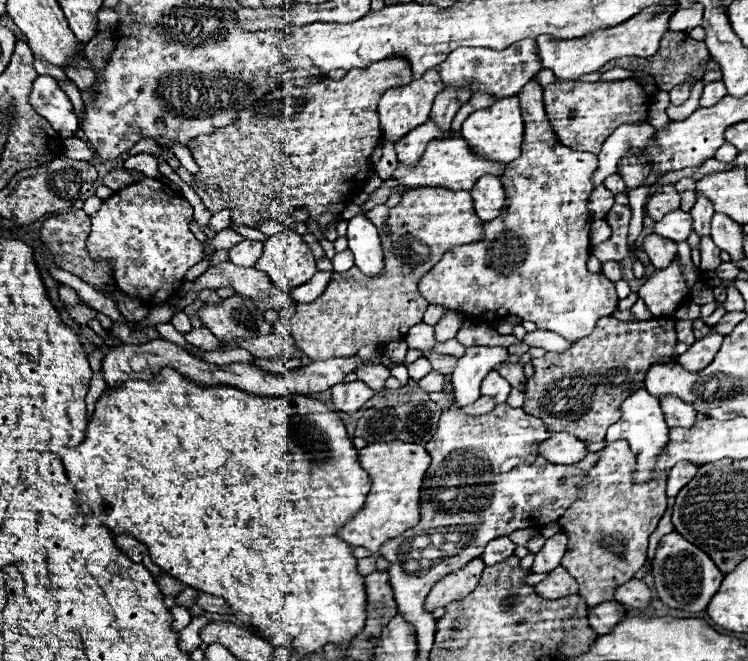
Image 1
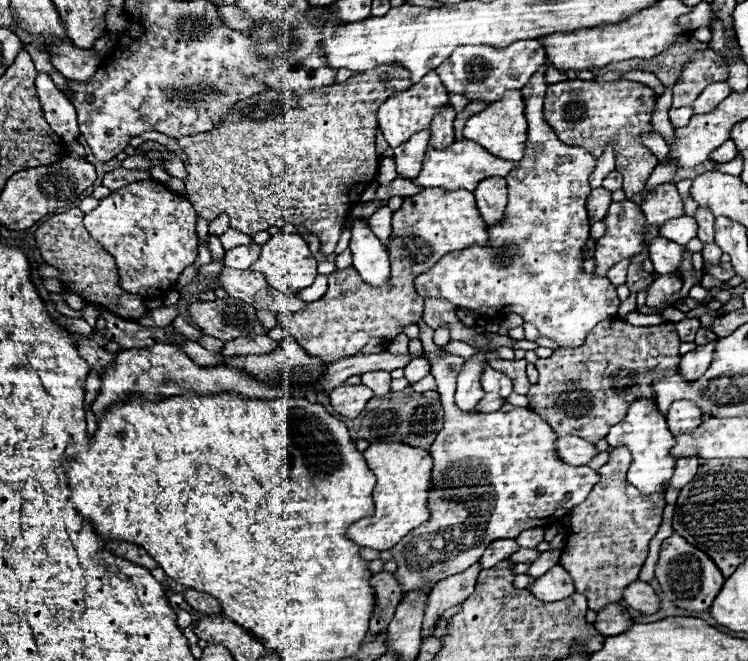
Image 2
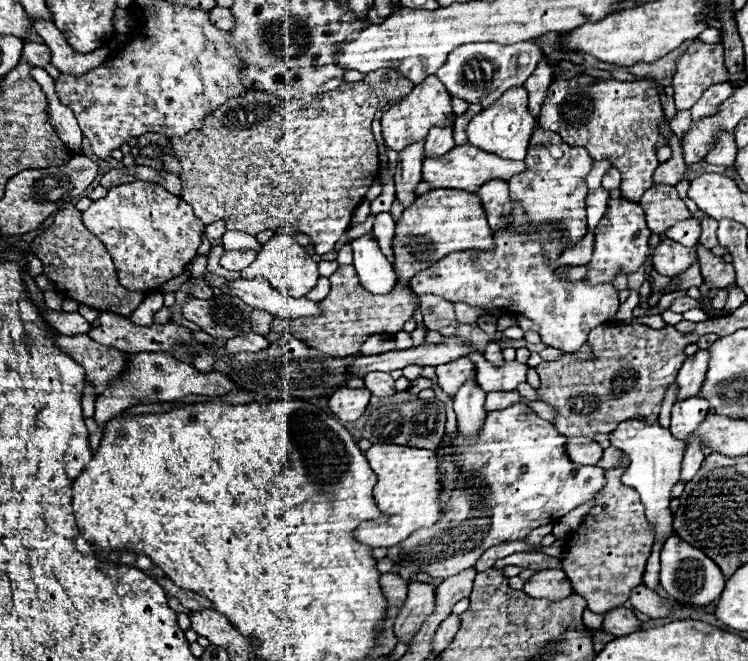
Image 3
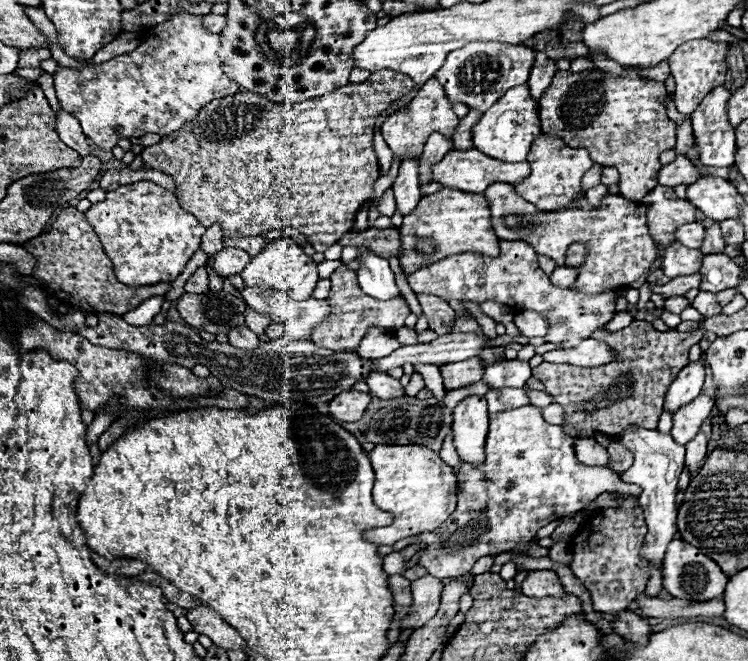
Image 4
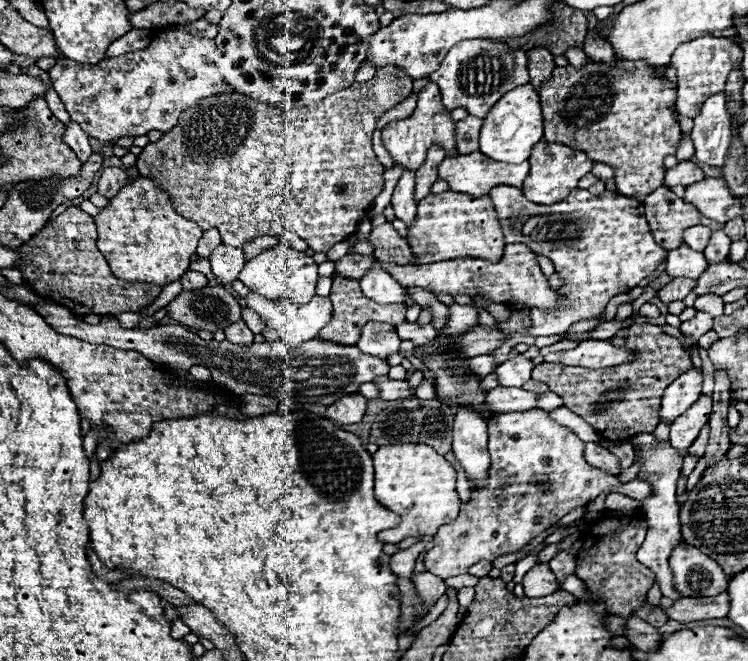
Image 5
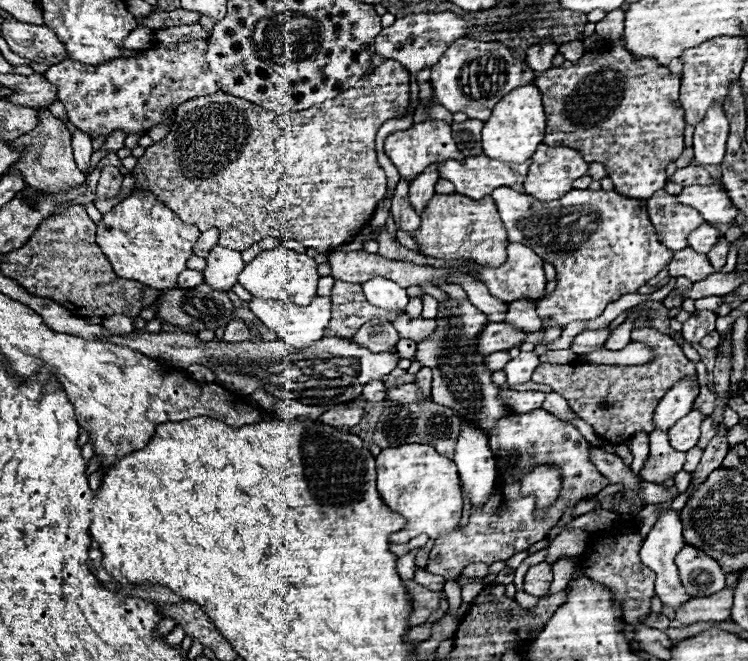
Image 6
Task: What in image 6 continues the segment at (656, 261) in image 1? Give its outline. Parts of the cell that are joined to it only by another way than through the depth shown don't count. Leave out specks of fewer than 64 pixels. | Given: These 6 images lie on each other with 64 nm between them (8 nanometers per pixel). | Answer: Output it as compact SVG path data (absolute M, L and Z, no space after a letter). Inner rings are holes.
M684 248L684 250L674 252L674 256L668 264L670 276L674 276L674 278L684 276L684 278L690 278L692 282L704 280L712 270L714 268L710 266L706 254L698 254L692 248Z

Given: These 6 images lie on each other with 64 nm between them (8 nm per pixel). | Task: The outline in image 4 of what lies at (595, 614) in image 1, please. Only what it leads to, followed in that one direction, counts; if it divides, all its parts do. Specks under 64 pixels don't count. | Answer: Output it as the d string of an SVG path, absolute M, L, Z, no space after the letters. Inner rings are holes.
M622 610L620 614L616 614L616 618L612 622L612 628L622 638L638 642L638 644L646 644L648 636L652 634L650 626L638 614L634 614L630 610Z

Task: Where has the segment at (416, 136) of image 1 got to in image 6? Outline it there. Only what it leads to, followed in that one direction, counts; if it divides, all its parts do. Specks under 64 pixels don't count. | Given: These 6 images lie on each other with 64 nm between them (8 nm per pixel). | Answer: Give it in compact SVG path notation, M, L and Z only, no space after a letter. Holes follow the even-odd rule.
M402 178L402 180L398 182L398 186L396 186L396 190L394 190L392 214L394 214L396 224L398 224L402 230L414 234L414 232L418 230L418 226L420 226L420 216L418 216L418 212L410 206L410 202L408 202L408 188L410 188L410 180L404 180L404 178Z

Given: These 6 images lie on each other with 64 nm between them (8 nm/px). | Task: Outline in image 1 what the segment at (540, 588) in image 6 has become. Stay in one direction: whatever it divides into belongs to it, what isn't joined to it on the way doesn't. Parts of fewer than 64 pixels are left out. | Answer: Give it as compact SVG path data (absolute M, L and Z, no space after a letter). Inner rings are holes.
M558 566L540 584L536 584L536 592L548 600L574 596L578 594L578 582L562 566Z

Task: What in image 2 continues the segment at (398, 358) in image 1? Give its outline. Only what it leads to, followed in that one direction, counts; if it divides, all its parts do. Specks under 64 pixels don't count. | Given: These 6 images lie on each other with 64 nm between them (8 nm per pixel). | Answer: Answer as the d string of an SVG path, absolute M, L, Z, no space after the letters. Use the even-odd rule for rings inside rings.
M400 334L400 338L396 338L396 340L392 340L392 344L386 348L388 352L392 352L392 354L406 354L408 352L408 338L406 338L406 334Z

